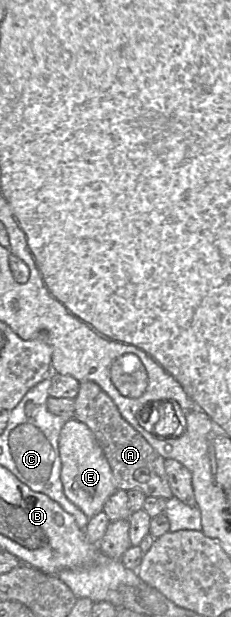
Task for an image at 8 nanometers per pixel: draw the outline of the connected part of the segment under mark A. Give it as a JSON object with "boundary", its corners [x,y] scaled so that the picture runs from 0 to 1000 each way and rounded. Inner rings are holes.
{"boundary":[[[398,618],[346,619],[320,652],[320,677],[368,686],[403,700],[472,749],[506,794],[602,793],[632,804],[706,806],[714,809],[749,806],[710,757],[714,744],[528,676],[489,648],[424,622]]]}

